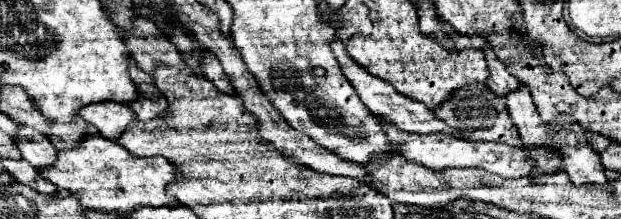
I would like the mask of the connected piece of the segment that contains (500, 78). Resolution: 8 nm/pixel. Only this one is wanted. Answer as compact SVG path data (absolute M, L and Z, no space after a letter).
M485 43L485 47L483 47L483 51L485 51L485 57L487 57L487 67L489 67L489 71L491 71L491 77L489 77L487 85L489 85L489 87L493 87L497 95L505 95L503 91L517 89L519 81L517 81L517 79L513 79L513 77L507 73L505 65L495 57L493 49L491 49L487 43Z

